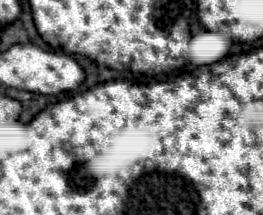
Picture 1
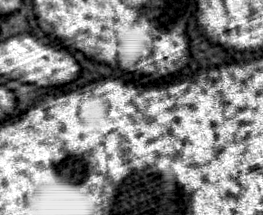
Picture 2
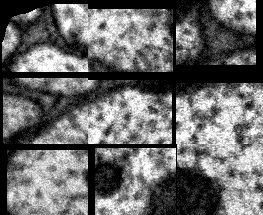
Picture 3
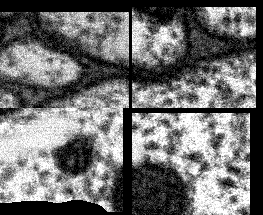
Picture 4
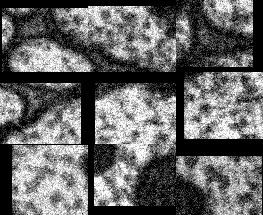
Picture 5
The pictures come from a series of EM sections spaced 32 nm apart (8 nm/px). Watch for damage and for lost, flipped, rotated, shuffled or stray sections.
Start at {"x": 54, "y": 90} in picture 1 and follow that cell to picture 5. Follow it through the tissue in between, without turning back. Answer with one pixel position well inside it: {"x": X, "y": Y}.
{"x": 42, "y": 60}

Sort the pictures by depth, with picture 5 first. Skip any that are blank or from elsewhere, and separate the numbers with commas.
5, 4, 2, 3, 1

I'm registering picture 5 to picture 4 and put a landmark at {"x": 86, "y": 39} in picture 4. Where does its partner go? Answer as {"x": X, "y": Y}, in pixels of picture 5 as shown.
{"x": 100, "y": 38}

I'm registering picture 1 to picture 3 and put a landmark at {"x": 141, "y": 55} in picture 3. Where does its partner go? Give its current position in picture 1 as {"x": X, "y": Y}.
{"x": 124, "y": 49}

